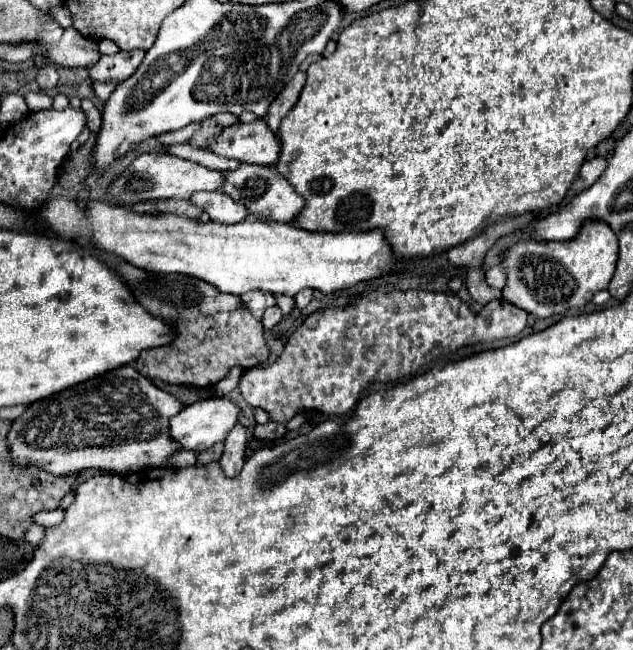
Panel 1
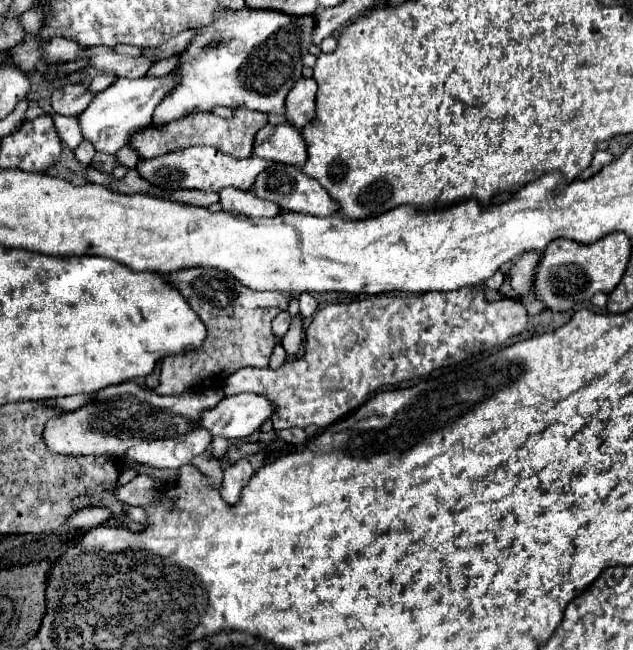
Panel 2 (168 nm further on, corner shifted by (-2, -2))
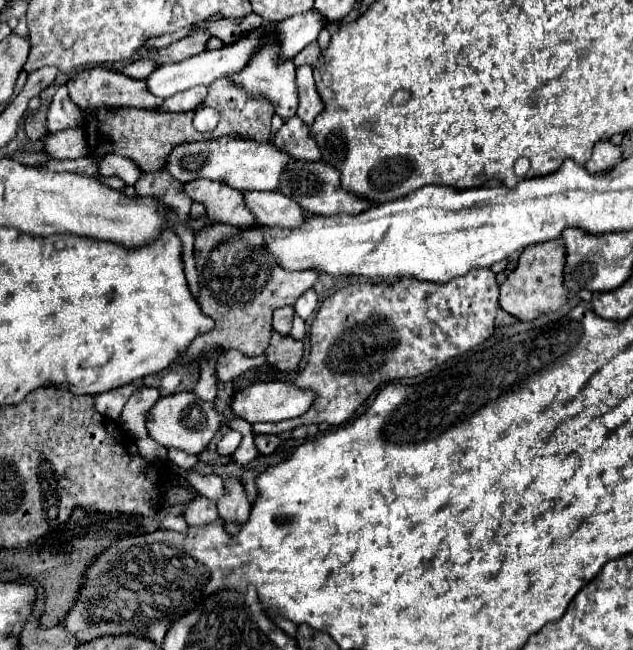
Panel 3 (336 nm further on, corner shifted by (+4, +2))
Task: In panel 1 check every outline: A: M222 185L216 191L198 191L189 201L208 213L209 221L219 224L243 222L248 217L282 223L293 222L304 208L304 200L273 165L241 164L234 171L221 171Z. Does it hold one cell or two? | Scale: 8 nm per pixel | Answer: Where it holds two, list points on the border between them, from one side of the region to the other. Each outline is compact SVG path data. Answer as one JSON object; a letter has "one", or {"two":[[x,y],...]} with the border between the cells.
{"A":{"two":[[219,190],[239,202],[246,209],[249,216]]}}

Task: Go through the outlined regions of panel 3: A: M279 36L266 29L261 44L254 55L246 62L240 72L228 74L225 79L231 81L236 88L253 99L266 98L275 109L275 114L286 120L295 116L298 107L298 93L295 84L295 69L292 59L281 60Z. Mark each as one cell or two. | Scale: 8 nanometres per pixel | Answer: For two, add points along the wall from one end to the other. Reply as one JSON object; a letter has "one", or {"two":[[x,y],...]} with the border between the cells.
{"A":"one"}

